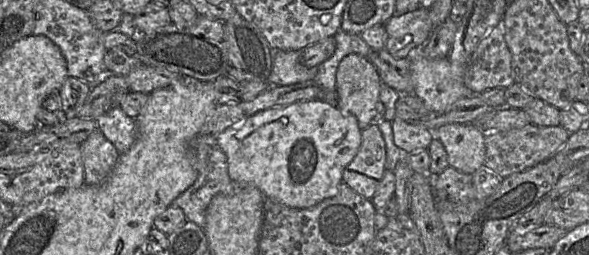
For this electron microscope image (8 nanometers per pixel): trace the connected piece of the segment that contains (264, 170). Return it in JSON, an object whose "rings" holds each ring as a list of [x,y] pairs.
{"rings":[[[308,100],[259,111],[215,137],[227,157],[228,174],[232,181],[240,186],[255,186],[264,197],[288,207],[304,209],[338,193],[343,170],[361,145],[361,132],[354,116],[343,115],[337,106],[325,100]]]}

